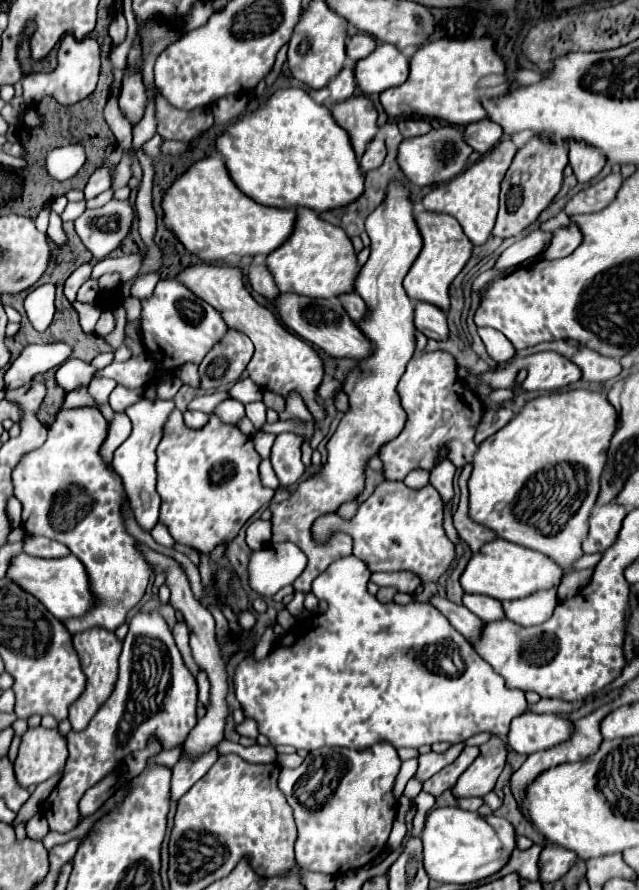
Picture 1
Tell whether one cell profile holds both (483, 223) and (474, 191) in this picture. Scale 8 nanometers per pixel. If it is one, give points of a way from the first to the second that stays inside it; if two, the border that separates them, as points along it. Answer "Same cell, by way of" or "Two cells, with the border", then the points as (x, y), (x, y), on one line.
Same cell, by way of (483, 206)

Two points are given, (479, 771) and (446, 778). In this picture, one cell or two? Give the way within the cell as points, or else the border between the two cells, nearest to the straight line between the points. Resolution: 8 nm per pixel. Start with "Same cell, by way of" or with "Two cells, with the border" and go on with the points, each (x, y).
Two cells, with the border (452, 790), (453, 787), (455, 787), (455, 785), (457, 784), (459, 777), (461, 777), (461, 775), (475, 762), (475, 759), (479, 756), (479, 748)

